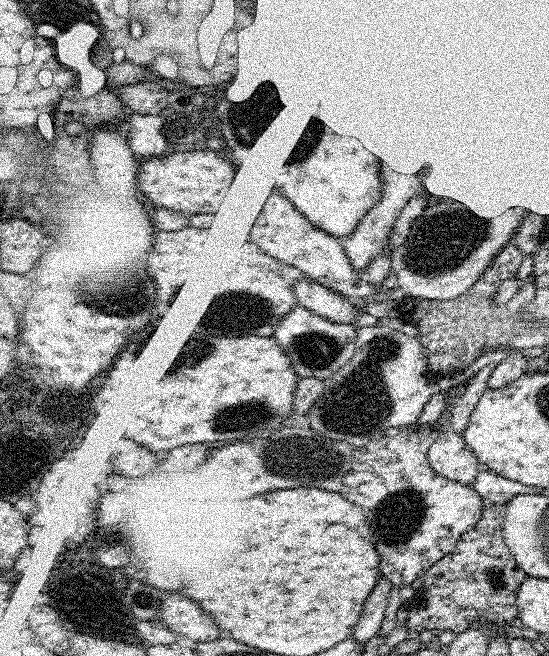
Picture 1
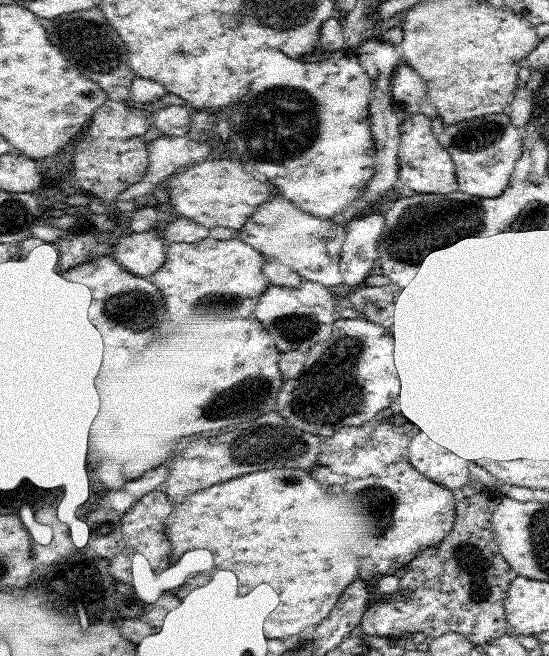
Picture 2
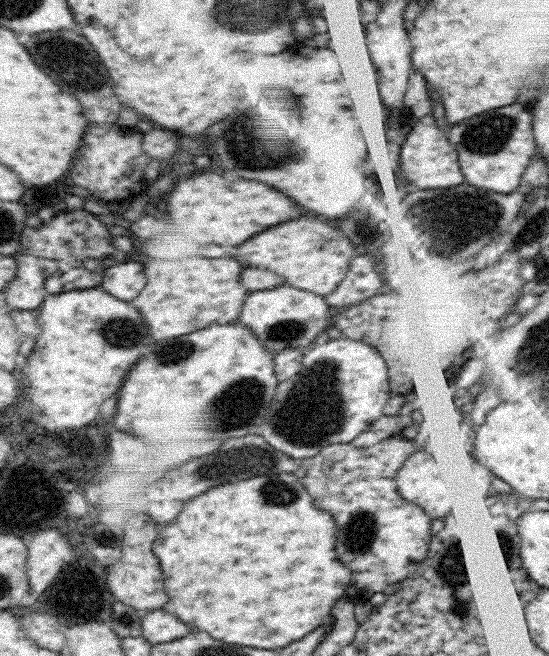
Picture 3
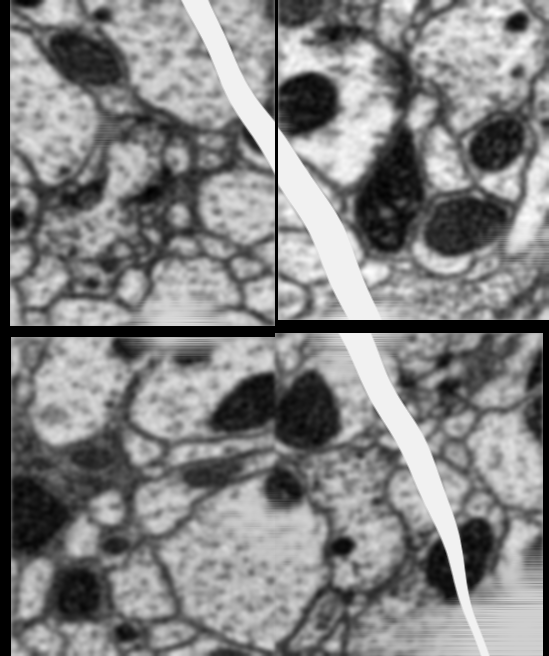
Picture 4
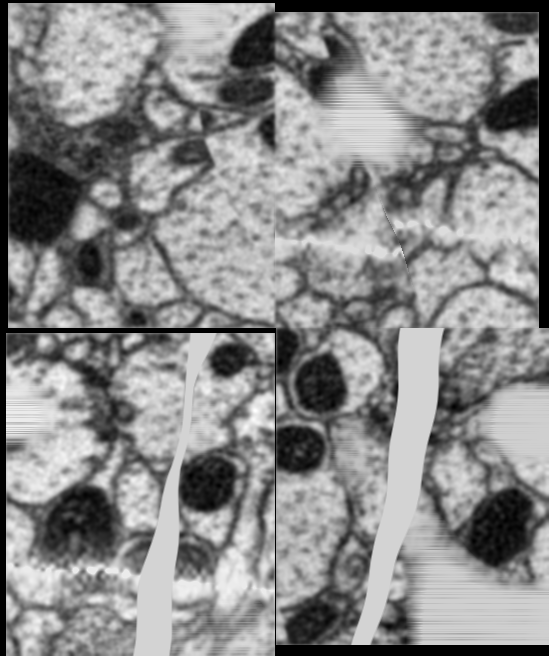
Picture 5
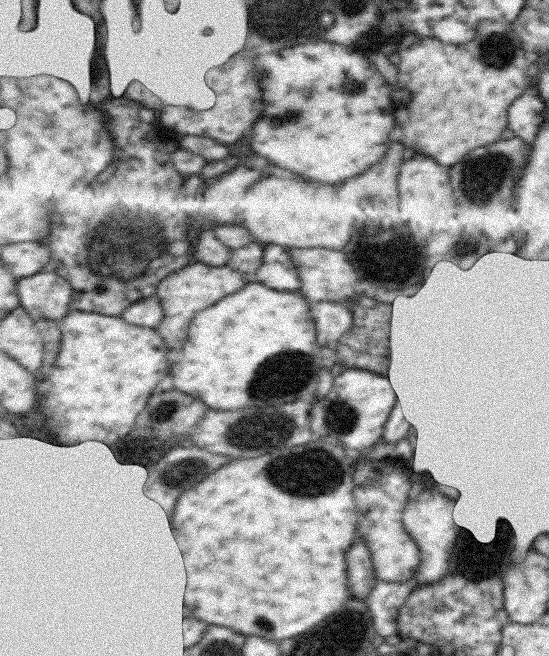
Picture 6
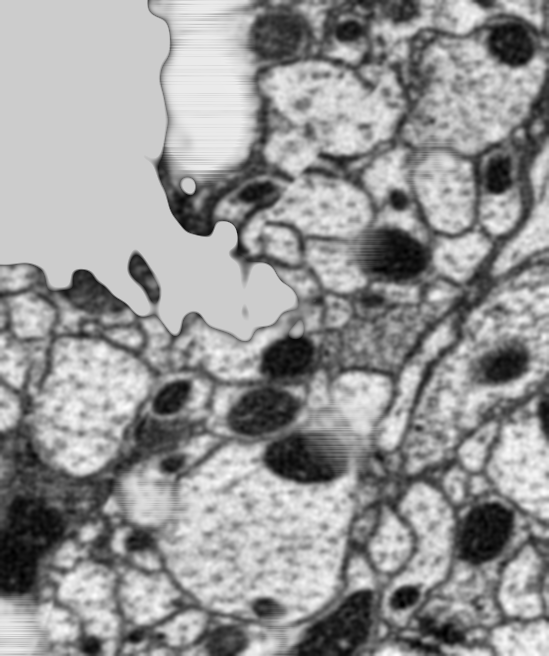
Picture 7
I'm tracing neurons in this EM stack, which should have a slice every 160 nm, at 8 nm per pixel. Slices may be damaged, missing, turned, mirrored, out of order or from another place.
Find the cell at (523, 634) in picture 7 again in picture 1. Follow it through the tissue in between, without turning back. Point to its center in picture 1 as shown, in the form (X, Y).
(544, 605)

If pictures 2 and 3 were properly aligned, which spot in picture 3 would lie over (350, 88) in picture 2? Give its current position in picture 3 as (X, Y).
(331, 85)

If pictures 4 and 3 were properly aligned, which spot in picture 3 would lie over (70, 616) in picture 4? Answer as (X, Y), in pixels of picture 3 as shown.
(74, 611)

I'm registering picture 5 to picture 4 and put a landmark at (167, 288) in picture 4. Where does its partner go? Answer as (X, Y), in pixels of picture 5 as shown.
(423, 275)

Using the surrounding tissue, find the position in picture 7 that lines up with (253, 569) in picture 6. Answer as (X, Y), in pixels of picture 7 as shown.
(255, 554)

